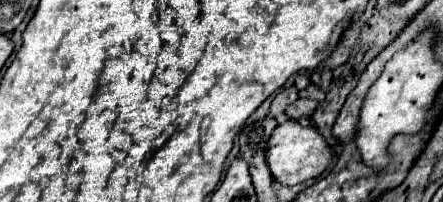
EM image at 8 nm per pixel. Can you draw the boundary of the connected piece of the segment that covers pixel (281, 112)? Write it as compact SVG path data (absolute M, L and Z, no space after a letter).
M287 87L287 89L281 89L277 95L275 95L275 99L273 99L273 103L271 103L271 113L269 115L273 115L273 119L277 119L279 123L285 119L285 109L291 105L291 103L295 103L299 97L297 97L297 89L295 87Z

